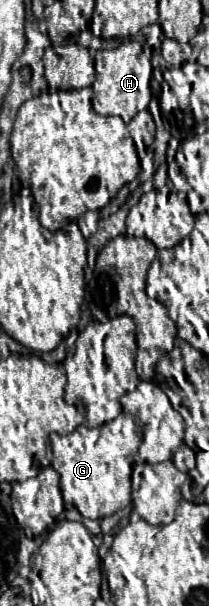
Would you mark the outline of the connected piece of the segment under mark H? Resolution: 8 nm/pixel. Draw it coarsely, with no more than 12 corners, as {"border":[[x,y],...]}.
{"border":[[152,49],[96,52],[95,110],[127,124],[153,96]]}

